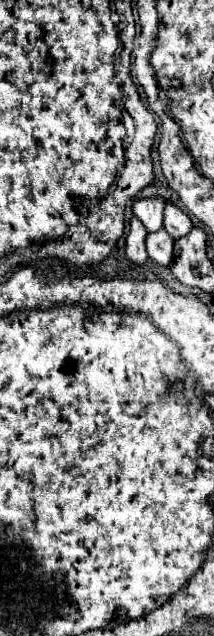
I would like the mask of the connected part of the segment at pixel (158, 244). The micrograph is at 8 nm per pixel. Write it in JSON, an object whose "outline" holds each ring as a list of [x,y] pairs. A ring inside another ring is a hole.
{"outline":[[[165,230],[147,236],[147,254],[157,266],[169,266],[171,252],[173,252],[173,240],[169,240],[169,234]]]}

